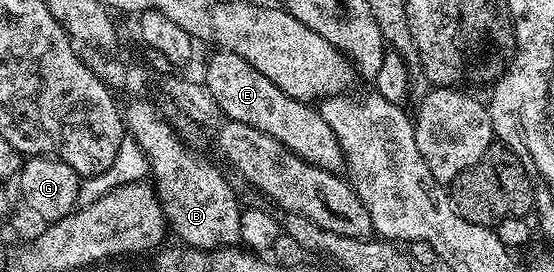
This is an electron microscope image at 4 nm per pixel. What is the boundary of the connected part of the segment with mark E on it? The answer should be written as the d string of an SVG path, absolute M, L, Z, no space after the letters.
M226 51L212 53L215 54L208 59L207 66L204 67L203 75L201 75L201 81L207 85L208 91L212 93L217 107L222 110L222 116L226 120L245 123L249 127L257 127L257 131L265 131L265 135L273 135L273 139L277 139L277 143L281 143L301 159L305 159L325 171L337 174L344 172L345 162L341 143L337 143L337 135L333 135L333 127L329 127L329 123L325 123L325 119L321 119L318 108L314 104L298 101L285 95L285 91L281 91L281 87L277 87L268 77L261 75L261 71L257 71L257 67L253 67L245 59L241 59L241 55Z

